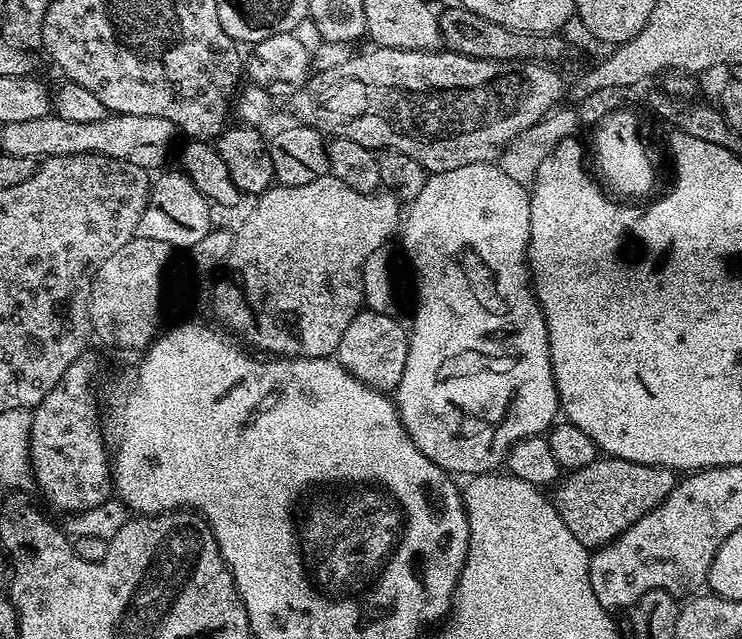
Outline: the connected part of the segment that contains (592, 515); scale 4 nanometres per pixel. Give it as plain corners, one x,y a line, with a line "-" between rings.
605,455
590,462
590,466
569,471
555,485
556,493
551,493
550,499
570,534
574,534
584,548
595,550
622,535
634,522
638,522
638,518
654,510
654,506
661,504
677,483
678,476
673,469

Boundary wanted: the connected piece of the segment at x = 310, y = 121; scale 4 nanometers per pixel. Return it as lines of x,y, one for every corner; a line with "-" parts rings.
369,47
369,52
357,51
348,62
334,66
332,69
322,70
309,75
303,84
295,89
292,96
292,120
304,124
308,128
316,128
322,134
332,138
358,142
358,146
366,146
373,150
391,150
410,154
414,162
424,167
425,172
435,174
437,172
449,172
455,168
461,168
467,164
482,164
497,159
498,153
505,143
513,136
524,132
530,126
534,126
543,116
557,107
560,95
565,95
566,80
559,76
553,65
539,62
525,62
522,60
479,60
463,56
457,52
437,50
434,52
419,52
418,50
398,50
397,48

